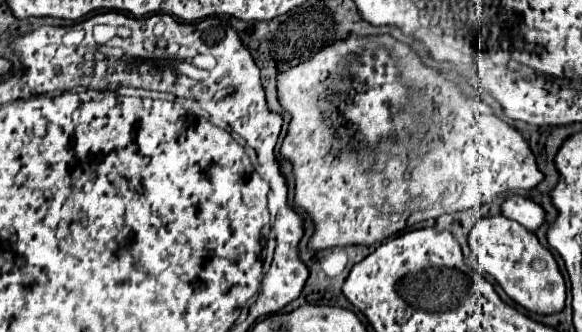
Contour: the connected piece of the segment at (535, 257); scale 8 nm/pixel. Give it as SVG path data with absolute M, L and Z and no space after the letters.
M502 215L480 217L470 231L468 243L470 251L478 259L478 265L500 283L504 293L514 303L518 303L530 313L540 313L540 315L552 315L564 309L566 301L564 277L552 253L538 243L532 231L524 229L516 221L510 221Z

